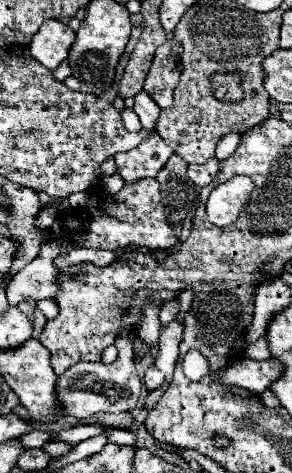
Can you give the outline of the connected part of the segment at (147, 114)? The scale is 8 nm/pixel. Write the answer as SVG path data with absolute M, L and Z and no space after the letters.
M138 92L138 94L136 94L134 112L138 114L138 118L140 118L140 122L142 122L142 130L152 132L152 130L156 128L156 120L158 120L160 108L158 108L152 100L148 100L146 92Z

